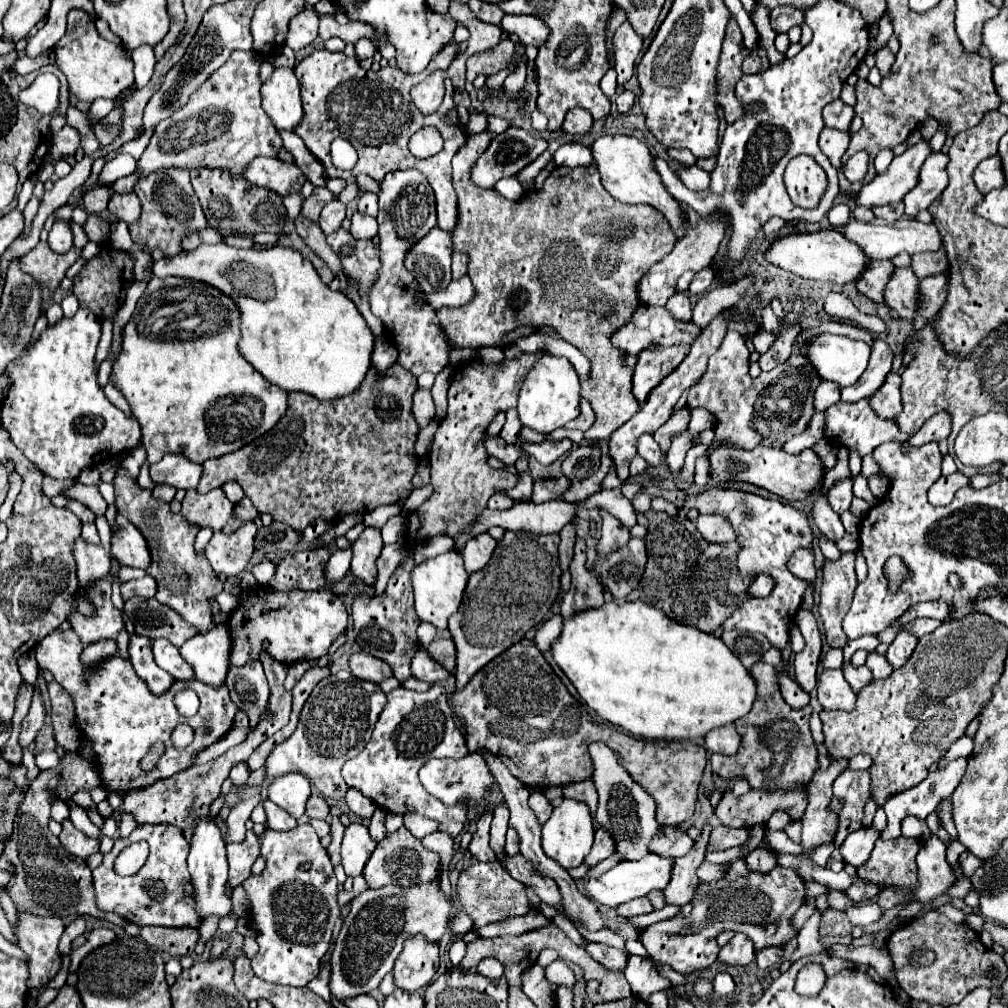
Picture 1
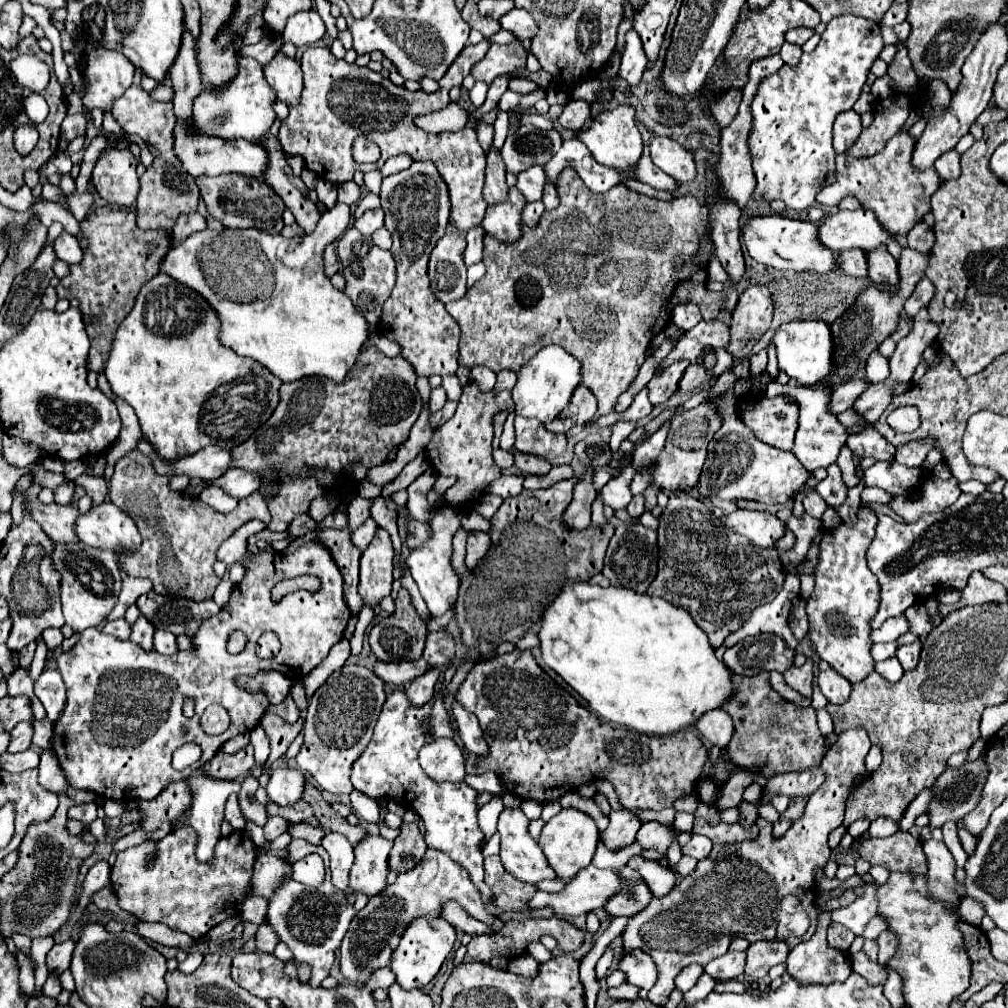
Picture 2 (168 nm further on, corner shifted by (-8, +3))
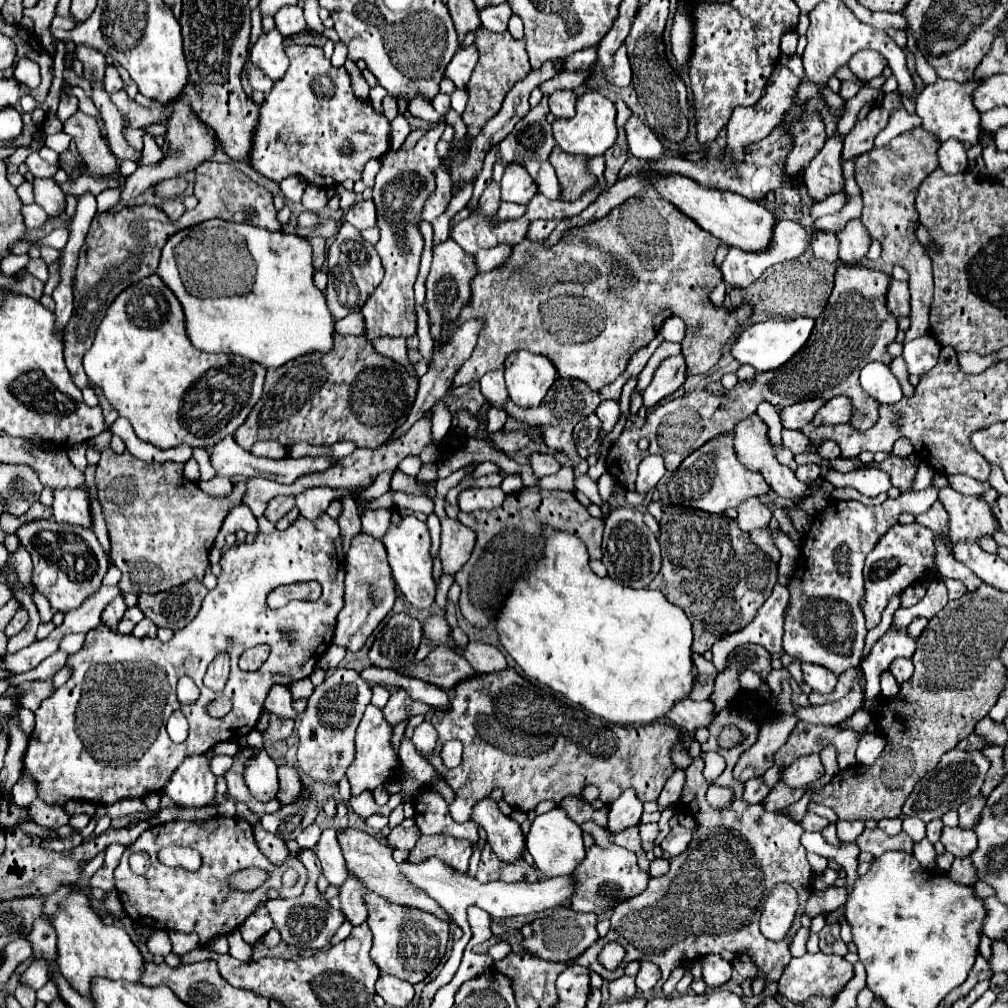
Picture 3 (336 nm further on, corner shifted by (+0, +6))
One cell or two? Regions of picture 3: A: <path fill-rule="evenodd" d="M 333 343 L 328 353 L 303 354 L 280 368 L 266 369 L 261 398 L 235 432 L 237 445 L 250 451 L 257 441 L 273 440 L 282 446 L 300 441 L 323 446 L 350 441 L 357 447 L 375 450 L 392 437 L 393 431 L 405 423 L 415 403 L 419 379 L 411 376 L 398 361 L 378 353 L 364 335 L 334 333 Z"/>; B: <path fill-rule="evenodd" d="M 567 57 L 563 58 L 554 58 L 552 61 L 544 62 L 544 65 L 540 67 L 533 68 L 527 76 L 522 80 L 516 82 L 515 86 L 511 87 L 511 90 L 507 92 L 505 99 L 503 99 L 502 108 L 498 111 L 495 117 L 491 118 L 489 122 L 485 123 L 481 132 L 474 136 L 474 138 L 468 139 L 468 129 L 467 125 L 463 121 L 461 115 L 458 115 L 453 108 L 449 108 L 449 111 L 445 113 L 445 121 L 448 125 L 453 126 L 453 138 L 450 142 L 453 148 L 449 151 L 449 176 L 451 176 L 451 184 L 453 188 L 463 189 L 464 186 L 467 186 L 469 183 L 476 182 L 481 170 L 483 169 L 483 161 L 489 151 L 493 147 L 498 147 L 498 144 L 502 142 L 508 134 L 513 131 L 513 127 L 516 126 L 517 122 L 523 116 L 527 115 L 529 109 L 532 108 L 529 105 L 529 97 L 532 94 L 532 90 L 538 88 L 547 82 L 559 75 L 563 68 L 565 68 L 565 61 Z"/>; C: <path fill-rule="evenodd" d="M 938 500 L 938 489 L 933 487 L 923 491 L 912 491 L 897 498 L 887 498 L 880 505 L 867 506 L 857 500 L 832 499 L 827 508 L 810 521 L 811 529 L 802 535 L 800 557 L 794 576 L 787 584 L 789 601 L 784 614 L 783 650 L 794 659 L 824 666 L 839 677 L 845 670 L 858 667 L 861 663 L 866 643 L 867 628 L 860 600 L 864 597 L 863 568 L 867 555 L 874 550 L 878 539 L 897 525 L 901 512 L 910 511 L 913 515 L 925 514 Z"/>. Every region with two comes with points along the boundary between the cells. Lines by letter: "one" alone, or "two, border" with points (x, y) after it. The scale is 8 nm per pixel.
A: one
B: one
C: one

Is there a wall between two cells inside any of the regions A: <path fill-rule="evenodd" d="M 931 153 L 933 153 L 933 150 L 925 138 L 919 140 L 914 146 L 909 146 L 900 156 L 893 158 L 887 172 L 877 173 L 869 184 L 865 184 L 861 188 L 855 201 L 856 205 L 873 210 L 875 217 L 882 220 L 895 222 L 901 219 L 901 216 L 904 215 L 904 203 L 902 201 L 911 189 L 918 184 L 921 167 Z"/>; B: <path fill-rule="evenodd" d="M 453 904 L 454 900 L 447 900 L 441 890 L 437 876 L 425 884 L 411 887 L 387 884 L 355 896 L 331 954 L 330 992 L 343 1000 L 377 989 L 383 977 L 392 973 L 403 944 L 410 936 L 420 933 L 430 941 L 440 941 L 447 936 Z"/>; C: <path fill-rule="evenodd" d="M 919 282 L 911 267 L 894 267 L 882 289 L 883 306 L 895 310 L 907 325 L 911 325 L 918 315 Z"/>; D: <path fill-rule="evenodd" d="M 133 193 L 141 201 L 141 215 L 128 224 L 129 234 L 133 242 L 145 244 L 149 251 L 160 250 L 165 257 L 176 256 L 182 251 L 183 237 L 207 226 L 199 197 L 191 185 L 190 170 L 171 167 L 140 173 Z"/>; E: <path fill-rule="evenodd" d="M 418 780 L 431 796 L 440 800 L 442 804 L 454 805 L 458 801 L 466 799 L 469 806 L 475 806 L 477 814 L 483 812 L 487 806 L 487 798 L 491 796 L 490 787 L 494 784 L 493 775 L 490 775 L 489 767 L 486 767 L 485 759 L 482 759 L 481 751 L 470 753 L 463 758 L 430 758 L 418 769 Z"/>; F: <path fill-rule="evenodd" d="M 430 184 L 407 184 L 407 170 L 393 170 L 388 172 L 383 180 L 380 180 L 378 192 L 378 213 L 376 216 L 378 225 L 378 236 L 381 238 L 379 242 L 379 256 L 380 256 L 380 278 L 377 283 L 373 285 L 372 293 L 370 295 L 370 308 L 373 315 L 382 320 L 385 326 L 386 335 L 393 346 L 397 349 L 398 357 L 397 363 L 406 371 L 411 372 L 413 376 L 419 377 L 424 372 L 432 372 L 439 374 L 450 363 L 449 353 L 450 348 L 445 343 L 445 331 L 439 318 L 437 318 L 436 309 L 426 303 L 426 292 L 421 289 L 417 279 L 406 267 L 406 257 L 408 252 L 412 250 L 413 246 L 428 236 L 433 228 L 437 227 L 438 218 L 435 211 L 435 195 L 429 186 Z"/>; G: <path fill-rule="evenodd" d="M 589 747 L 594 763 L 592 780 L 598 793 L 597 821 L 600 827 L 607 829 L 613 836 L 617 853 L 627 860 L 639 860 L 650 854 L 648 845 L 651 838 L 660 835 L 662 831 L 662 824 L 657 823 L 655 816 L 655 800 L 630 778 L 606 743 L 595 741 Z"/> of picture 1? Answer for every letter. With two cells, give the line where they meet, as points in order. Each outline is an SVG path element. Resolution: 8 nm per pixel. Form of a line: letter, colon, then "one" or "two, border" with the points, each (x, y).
A: two, border (901, 203), (890, 202), (869, 208)
B: one
C: one
D: one
E: one
F: one
G: one

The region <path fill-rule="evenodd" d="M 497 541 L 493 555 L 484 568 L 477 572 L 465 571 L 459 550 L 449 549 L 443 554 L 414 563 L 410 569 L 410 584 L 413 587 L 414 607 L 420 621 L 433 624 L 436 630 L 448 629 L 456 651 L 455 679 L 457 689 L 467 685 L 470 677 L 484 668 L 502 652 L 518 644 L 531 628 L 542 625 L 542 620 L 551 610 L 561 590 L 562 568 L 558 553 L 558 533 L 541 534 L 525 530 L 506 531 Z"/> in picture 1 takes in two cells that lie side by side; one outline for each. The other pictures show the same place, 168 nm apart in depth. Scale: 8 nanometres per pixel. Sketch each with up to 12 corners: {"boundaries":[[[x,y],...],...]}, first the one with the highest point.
{"boundaries":[[[506,531],[448,621],[457,689],[542,625],[558,533]],[[455,548],[410,569],[420,621],[447,630],[469,573]]]}

